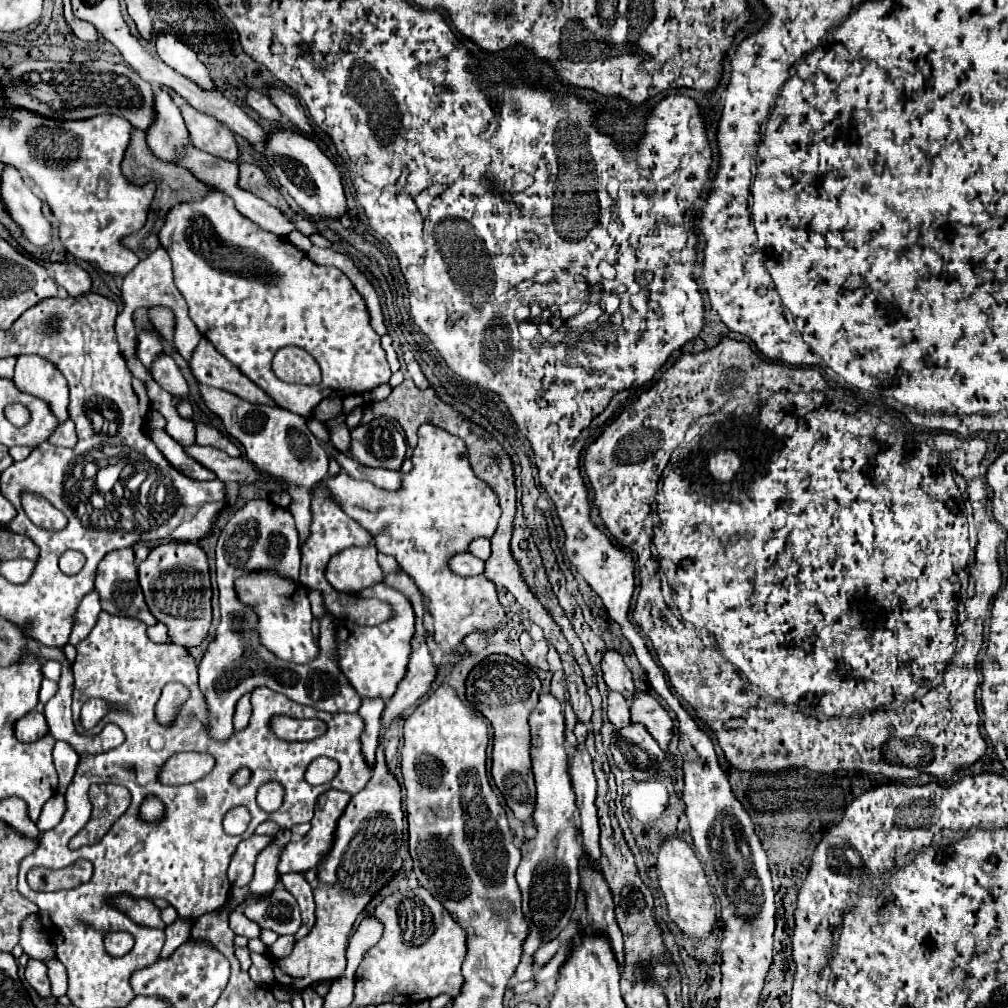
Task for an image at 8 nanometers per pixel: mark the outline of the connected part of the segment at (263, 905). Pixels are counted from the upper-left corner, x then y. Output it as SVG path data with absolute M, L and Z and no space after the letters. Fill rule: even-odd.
M278 884L268 898L246 904L244 914L260 928L274 930L280 936L294 934L300 928L298 904L282 884Z

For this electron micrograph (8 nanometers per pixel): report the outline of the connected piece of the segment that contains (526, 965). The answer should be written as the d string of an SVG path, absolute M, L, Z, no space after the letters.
M522 956L522 960L516 968L516 980L523 982L533 979L532 957Z

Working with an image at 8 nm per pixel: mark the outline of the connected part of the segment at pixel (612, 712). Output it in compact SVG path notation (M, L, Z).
M608 692L608 702L606 702L606 714L608 720L614 724L614 728L622 728L630 722L630 710L628 710L628 700L620 696L618 692Z

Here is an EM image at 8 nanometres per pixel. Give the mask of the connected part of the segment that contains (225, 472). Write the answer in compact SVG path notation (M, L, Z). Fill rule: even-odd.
M192 444L184 448L188 456L192 456L196 462L200 462L204 468L212 470L218 480L222 482L238 482L238 484L252 484L260 476L252 470L250 464L246 464L242 458L232 458L222 450L216 450L212 446L200 446Z

